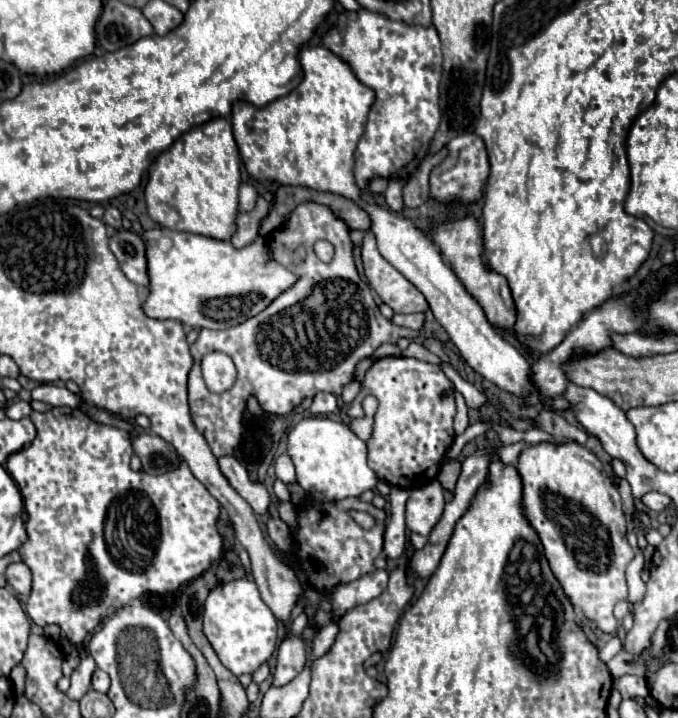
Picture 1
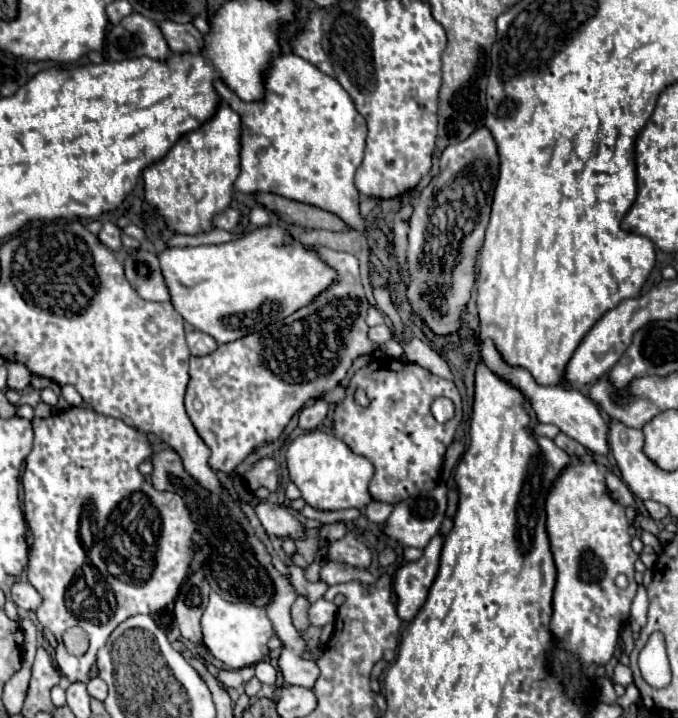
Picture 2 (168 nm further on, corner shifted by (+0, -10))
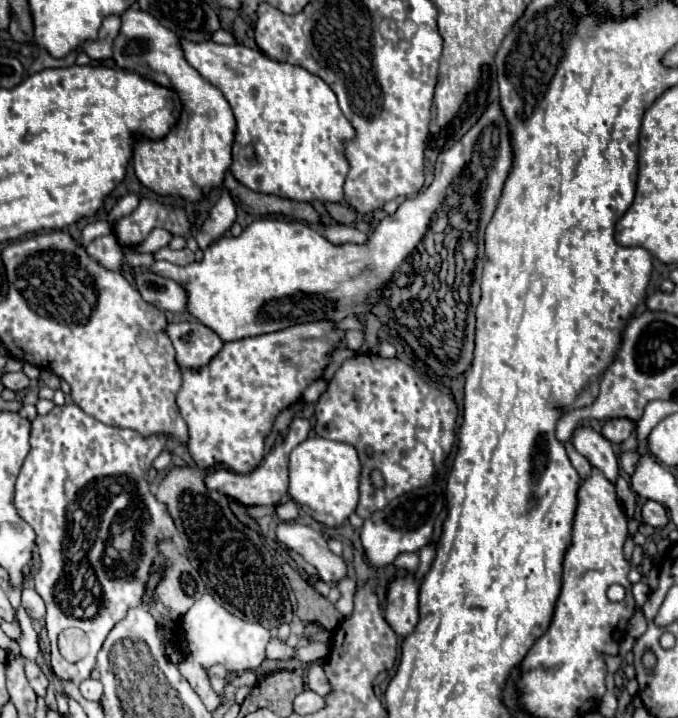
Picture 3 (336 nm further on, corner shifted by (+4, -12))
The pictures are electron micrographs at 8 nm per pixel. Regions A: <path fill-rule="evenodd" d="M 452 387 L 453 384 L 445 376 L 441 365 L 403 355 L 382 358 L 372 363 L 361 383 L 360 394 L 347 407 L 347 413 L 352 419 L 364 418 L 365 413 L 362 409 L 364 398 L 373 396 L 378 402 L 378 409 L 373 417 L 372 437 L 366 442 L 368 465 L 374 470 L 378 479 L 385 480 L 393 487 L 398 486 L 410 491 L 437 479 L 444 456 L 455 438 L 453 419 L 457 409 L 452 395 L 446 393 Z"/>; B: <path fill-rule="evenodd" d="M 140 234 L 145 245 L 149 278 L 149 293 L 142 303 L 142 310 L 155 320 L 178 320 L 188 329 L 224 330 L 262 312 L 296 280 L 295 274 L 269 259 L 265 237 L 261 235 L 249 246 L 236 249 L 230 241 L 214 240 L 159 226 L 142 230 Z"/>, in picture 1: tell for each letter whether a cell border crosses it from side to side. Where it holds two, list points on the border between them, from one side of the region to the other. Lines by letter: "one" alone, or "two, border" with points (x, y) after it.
A: one
B: one

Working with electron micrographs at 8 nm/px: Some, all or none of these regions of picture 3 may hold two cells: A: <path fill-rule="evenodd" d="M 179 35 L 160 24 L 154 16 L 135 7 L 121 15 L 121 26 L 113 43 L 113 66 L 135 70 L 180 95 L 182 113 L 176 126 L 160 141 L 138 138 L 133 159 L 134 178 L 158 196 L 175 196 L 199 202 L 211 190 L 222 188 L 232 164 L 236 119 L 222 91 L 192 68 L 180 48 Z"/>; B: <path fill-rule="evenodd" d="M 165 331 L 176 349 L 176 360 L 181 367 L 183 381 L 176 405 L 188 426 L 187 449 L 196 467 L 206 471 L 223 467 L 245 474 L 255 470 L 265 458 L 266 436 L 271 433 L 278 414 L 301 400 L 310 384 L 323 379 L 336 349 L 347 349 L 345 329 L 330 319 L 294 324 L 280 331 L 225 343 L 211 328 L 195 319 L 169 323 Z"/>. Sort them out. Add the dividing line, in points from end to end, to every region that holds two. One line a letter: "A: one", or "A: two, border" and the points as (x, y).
A: one
B: two, border (224, 343), (203, 366), (195, 368), (184, 367), (181, 369)

